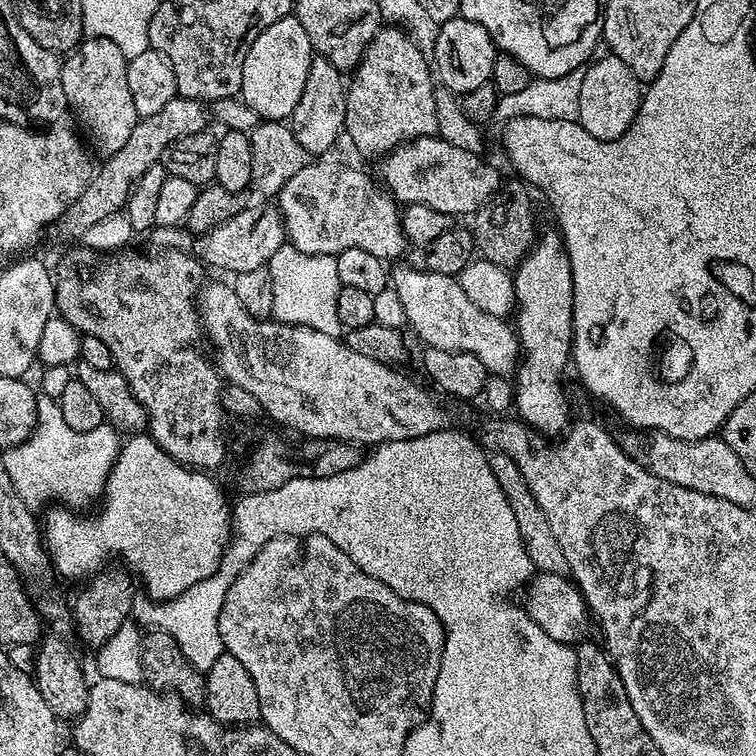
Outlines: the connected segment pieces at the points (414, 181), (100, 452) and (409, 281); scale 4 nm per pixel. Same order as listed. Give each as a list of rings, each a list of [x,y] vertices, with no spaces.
[[[438,135],[420,136],[401,143],[379,161],[378,180],[401,205],[425,204],[453,218],[471,217],[502,186],[500,172],[478,153],[462,150]]]
[[[41,395],[36,401],[36,431],[26,442],[3,449],[2,458],[6,462],[6,471],[10,473],[14,487],[18,494],[22,494],[22,502],[26,502],[29,508],[36,510],[39,509],[39,504],[48,506],[59,502],[73,510],[88,510],[92,503],[95,505],[103,497],[104,487],[120,452],[121,443],[121,433],[106,422],[89,432],[75,432],[71,426],[66,426],[59,403]]]
[[[411,266],[393,267],[390,286],[406,309],[407,327],[413,328],[425,340],[423,343],[427,347],[474,354],[493,377],[511,377],[515,373],[522,353],[513,325],[503,316],[478,310],[478,306],[474,306],[474,302],[466,298],[457,277],[430,274]]]

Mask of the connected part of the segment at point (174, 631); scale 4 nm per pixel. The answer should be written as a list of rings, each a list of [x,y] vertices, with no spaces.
[[[225,581],[196,585],[159,604],[148,604],[145,593],[135,593],[131,600],[131,621],[142,628],[155,626],[161,631],[168,632],[178,642],[179,649],[191,665],[206,672],[225,653],[224,643],[218,634],[218,616],[221,614],[222,603],[225,602],[229,586]]]

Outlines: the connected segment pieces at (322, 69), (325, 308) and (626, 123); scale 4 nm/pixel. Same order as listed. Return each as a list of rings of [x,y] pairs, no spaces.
[[[313,55],[310,74],[306,74],[306,86],[302,86],[302,98],[294,106],[290,117],[290,127],[294,138],[309,157],[320,158],[336,144],[336,139],[344,132],[346,118],[346,76],[339,72],[324,56]]]
[[[285,242],[278,250],[278,254],[270,258],[266,267],[274,286],[272,316],[275,319],[282,324],[310,326],[314,330],[322,330],[322,334],[341,335],[336,299],[342,285],[338,278],[338,266],[334,256],[302,254],[302,250]]]
[[[611,54],[599,57],[584,71],[577,123],[599,141],[616,141],[633,124],[642,96],[642,82],[626,62]]]

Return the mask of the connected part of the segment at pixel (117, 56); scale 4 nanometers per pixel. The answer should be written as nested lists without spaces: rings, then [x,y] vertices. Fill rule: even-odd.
[[[94,36],[81,40],[75,50],[63,57],[60,66],[60,81],[69,109],[75,112],[106,156],[122,150],[139,120],[130,84],[126,82],[128,61],[129,57],[124,56],[114,42]]]

